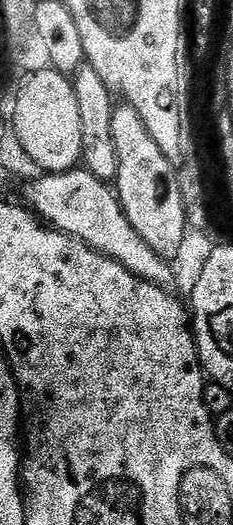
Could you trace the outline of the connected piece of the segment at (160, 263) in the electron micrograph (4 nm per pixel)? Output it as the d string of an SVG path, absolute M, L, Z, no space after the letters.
M75 167L68 170L67 173L38 175L38 178L27 187L26 197L30 200L29 208L51 229L67 233L69 237L84 242L98 253L103 253L105 257L119 261L124 268L132 271L132 275L145 281L151 281L153 285L173 286L174 269L170 266L173 264L156 251L152 251L152 247L148 247L148 243L144 243L144 239L140 239L140 235L136 235L136 227L132 227L132 223L128 223L128 215L124 215L122 205L118 202L117 192L107 182L96 179L96 175L92 175L86 168Z

